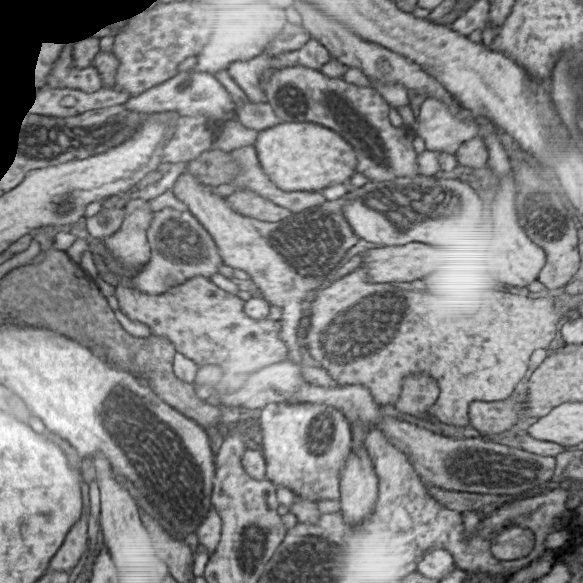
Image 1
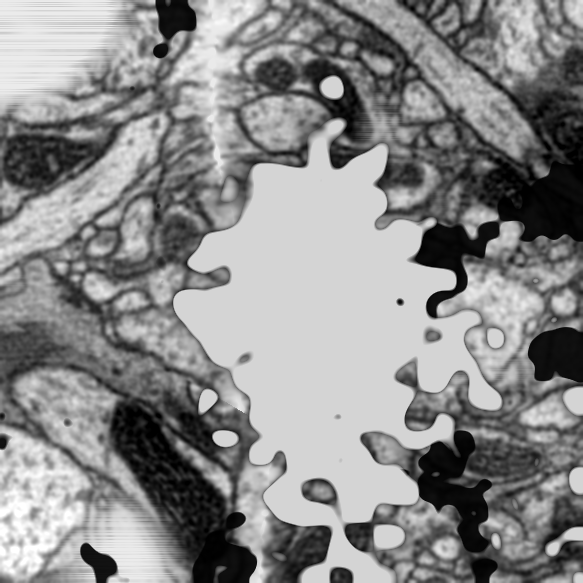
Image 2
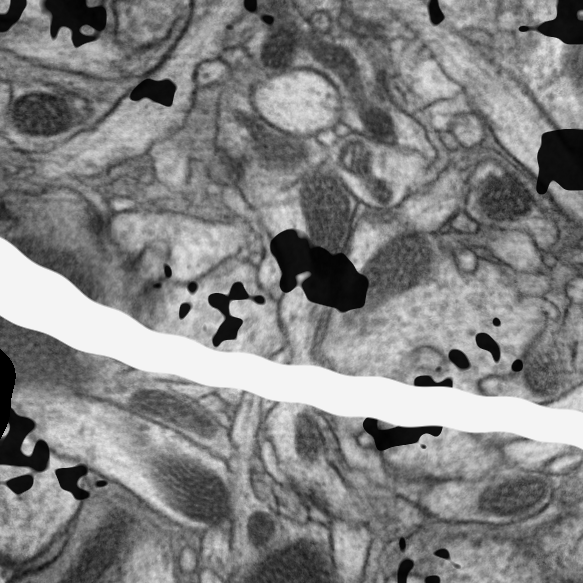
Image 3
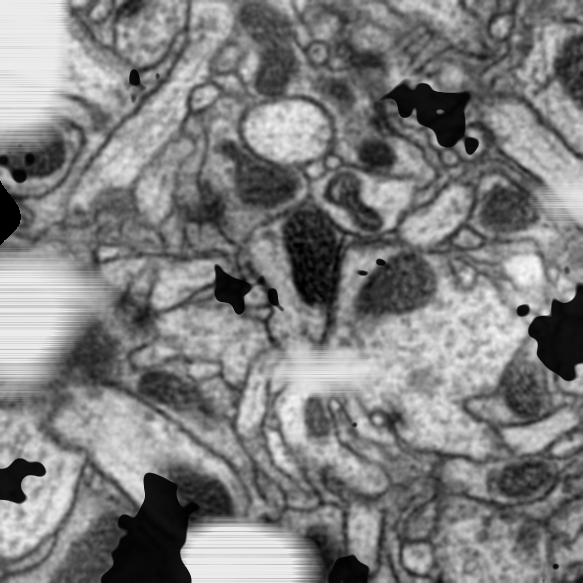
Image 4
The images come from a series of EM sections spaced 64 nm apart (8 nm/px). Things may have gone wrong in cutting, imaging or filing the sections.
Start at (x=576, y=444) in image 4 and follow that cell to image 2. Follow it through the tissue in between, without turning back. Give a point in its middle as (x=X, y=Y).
(x=540, y=437)

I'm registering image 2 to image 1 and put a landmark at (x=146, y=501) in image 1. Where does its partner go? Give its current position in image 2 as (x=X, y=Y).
(x=156, y=519)

